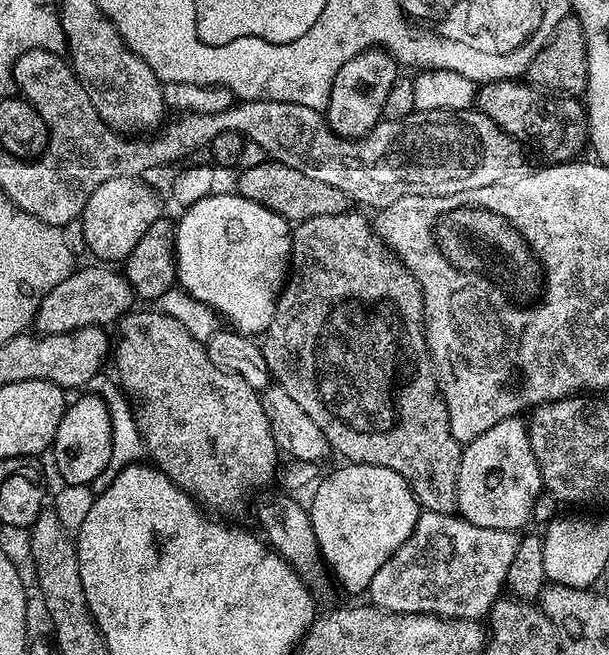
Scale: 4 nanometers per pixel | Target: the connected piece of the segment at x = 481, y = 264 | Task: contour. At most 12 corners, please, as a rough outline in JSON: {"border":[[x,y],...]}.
{"border":[[464,207],[438,221],[440,253],[535,305],[546,273],[511,219]]}

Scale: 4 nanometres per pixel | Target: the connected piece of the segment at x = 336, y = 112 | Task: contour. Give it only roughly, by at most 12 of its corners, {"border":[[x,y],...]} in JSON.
{"border":[[373,46],[334,78],[326,114],[339,131],[379,124],[396,60]]}

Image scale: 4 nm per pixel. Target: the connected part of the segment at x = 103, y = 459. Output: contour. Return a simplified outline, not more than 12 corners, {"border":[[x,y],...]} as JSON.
{"border":[[111,407],[65,409],[52,455],[65,485],[91,485],[113,456]]}

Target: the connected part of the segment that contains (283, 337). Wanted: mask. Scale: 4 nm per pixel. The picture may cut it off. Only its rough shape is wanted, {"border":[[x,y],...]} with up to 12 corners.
{"border":[[360,212],[292,230],[268,372],[353,464],[457,511],[411,271]]}

